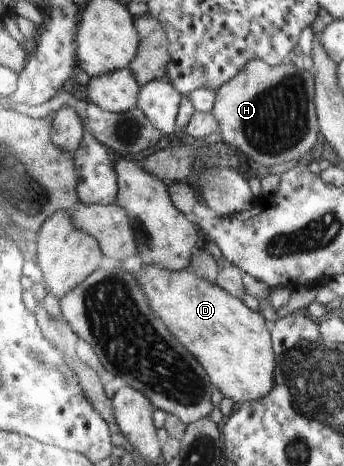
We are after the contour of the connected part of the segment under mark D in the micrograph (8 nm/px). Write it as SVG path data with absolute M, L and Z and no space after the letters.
M142 264L137 270L139 284L147 288L147 296L151 296L151 304L155 304L155 312L171 324L171 332L187 344L188 350L202 364L210 377L211 384L237 404L261 400L267 396L274 386L274 367L277 363L274 356L273 338L265 326L265 319L260 312L247 308L243 302L237 300L231 293L219 288L216 282L201 280L188 266L184 270L167 271L157 264Z

